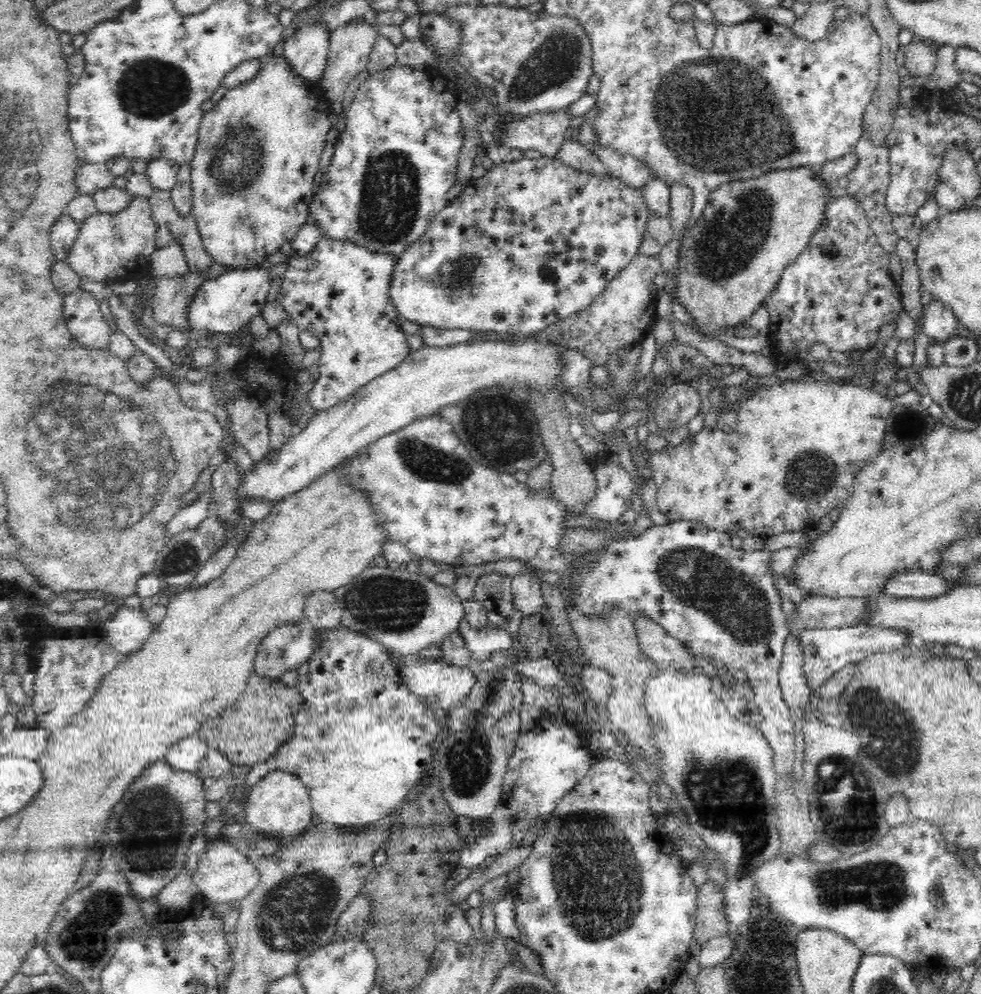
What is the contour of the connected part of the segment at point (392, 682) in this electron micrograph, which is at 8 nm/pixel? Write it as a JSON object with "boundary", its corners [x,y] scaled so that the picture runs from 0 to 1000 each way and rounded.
{"boundary":[[[348,628],[337,633],[327,633],[325,640],[329,645],[319,659],[303,672],[303,690],[308,695],[309,709],[306,720],[302,722],[302,736],[287,753],[279,759],[280,768],[284,775],[302,780],[308,789],[314,793],[318,806],[318,813],[323,826],[329,826],[337,831],[373,831],[381,828],[387,823],[393,823],[400,815],[404,814],[419,797],[420,793],[428,787],[434,771],[440,767],[441,747],[448,740],[450,730],[443,722],[443,715],[432,703],[421,699],[416,695],[412,683],[402,673],[402,659],[389,650],[386,646],[379,644],[369,637],[361,636]]]}

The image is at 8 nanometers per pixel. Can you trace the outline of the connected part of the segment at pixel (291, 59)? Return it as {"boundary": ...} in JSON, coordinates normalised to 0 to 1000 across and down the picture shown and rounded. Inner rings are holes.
{"boundary":[[[312,23],[309,28],[305,28],[299,36],[294,37],[290,43],[288,57],[298,67],[298,71],[308,79],[310,88],[326,89],[327,80],[330,76],[331,66],[334,64],[336,36],[330,23]]]}

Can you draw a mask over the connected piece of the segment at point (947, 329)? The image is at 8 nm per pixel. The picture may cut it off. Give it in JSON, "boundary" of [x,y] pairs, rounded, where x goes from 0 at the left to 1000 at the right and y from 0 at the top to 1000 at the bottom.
{"boundary":[[[949,302],[949,307],[943,313],[940,332],[951,345],[961,345],[969,340],[978,324],[964,306]]]}

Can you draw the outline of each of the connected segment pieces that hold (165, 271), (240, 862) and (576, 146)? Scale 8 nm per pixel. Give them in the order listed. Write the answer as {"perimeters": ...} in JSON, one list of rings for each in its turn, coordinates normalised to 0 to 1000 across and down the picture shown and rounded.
{"perimeters":[[[[179,242],[160,251],[153,258],[152,266],[156,282],[188,277],[193,272],[188,254]]],[[[224,843],[218,846],[218,849],[213,849],[212,855],[203,865],[204,868],[197,879],[197,884],[202,890],[204,899],[213,907],[244,907],[264,888],[265,878],[260,865],[251,862],[234,845]]],[[[577,140],[574,143],[570,160],[581,169],[586,169],[591,173],[597,173],[606,176],[624,175],[619,170],[619,167],[601,152],[601,149],[593,146],[589,141]]]]}

